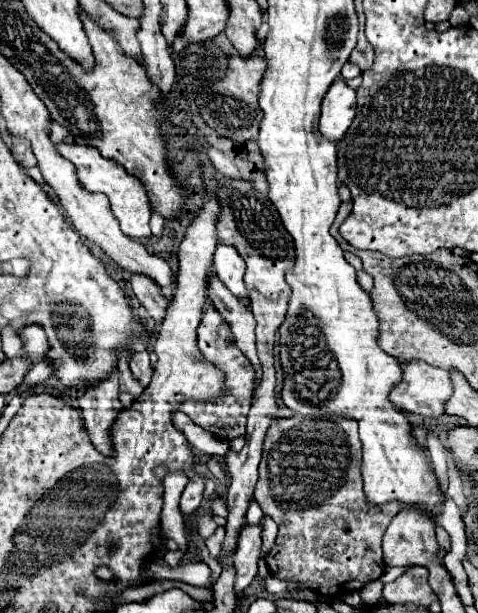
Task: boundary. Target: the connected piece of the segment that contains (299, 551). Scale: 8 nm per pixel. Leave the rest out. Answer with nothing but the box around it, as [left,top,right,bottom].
[256,416,402,596]

